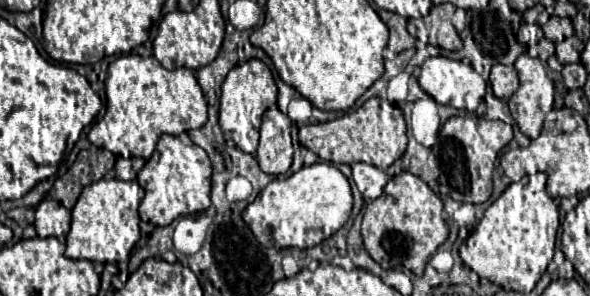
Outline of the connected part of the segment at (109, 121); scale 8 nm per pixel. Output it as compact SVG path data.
M128 54L108 66L106 114L92 126L88 140L116 156L140 156L148 160L162 134L178 136L180 132L202 128L206 120L208 104L192 70L166 70L154 56L142 58L138 54Z

